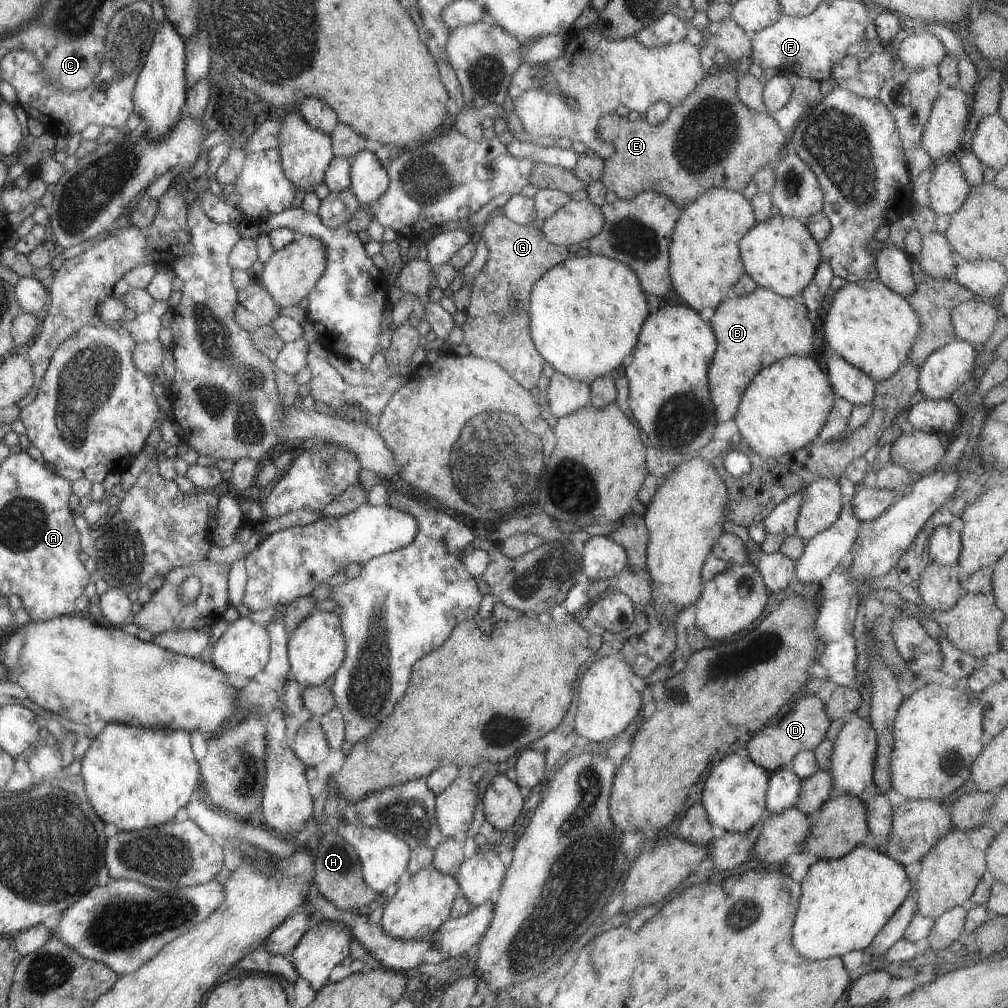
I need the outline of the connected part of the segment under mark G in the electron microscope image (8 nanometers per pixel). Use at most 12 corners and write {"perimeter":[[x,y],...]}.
{"perimeter":[[496,212],[470,286],[462,342],[529,390],[544,363],[527,298],[569,257]]}

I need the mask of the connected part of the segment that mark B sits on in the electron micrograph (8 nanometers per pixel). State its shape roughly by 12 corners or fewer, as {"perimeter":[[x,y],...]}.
{"perimeter":[[730,295],[708,325],[715,426],[757,371],[813,346],[798,297]]}

